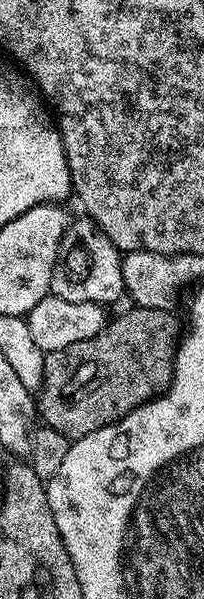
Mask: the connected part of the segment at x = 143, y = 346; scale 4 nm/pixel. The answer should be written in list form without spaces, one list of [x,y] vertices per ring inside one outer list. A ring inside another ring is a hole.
[[[141,306],[131,309],[118,315],[113,322],[111,319],[97,334],[90,336],[90,340],[78,340],[78,344],[45,353],[44,377],[35,399],[36,412],[43,425],[75,440],[122,420],[134,408],[167,392],[172,383],[172,369],[176,363],[176,347],[182,334],[182,326],[180,330],[175,313],[167,310]]]

